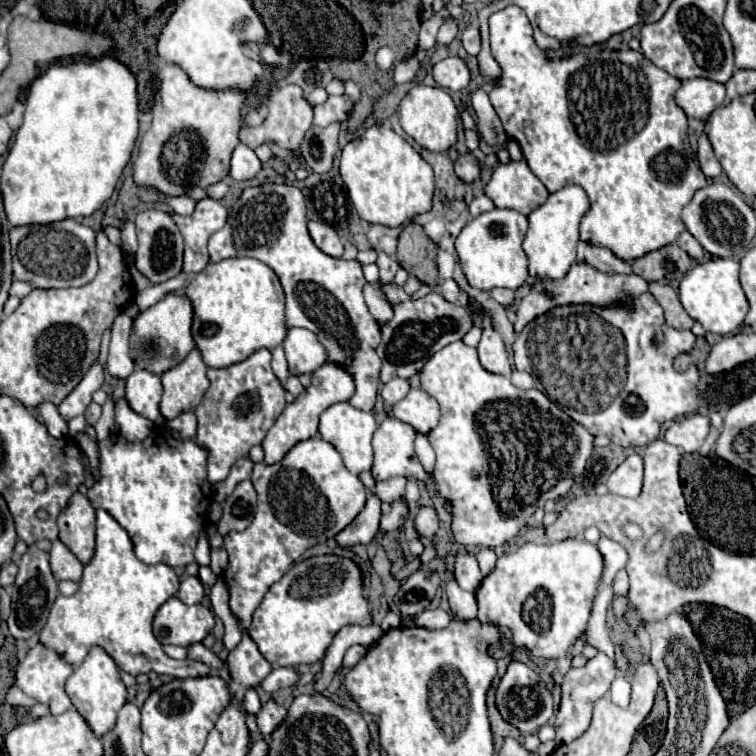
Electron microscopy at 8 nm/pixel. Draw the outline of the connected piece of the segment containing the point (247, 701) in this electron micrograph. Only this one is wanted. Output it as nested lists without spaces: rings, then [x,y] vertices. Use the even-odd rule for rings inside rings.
[[[248,690],[246,698],[244,698],[244,710],[246,710],[246,714],[256,714],[260,708],[262,708],[262,704],[260,704],[258,692],[256,690]]]

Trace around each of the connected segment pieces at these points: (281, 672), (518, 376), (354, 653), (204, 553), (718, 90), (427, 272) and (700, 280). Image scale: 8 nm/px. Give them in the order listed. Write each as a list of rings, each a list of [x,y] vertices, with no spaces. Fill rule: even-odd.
[[[276,668],[272,670],[264,680],[262,680],[262,688],[266,692],[276,692],[280,688],[288,688],[288,686],[294,686],[298,680],[298,674],[294,672],[294,668]]]
[[[514,370],[514,372],[512,372],[512,376],[510,376],[510,380],[512,380],[512,384],[514,384],[514,386],[518,386],[518,388],[524,388],[524,390],[534,386],[534,378],[532,378],[528,372]]]
[[[362,645],[351,646],[347,650],[343,658],[342,666],[344,668],[354,667],[360,661],[360,659],[364,656],[364,654],[366,654],[366,652],[367,652],[367,649]]]
[[[202,536],[202,538],[198,540],[198,546],[196,546],[194,556],[196,556],[196,562],[198,562],[200,566],[208,566],[208,564],[210,564],[210,548],[208,548],[208,538],[206,538],[206,536]]]
[[[690,78],[684,80],[676,92],[678,106],[684,108],[688,116],[708,120],[710,112],[724,102],[726,86],[708,78]]]
[[[410,222],[400,232],[396,260],[406,272],[414,274],[420,282],[434,286],[438,280],[436,250],[438,246],[426,236],[424,228],[416,222]]]
[[[712,258],[704,264],[694,266],[682,280],[680,280],[680,302],[686,312],[700,322],[708,332],[714,334],[730,334],[738,330],[748,314],[748,302],[740,288],[738,280],[738,262],[730,258]]]

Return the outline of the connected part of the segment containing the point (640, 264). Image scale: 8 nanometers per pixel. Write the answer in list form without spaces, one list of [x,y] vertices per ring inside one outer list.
[[[668,244],[640,258],[634,258],[630,266],[632,272],[642,276],[646,282],[670,282],[680,280],[690,270],[690,262],[692,260],[684,250],[680,250],[676,244]]]

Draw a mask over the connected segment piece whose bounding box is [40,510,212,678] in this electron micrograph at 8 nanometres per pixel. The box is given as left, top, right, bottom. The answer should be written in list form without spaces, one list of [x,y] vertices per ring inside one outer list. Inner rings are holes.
[[[96,510],[96,552],[94,552],[94,558],[84,566],[84,576],[82,576],[78,592],[72,596],[58,596],[56,598],[54,606],[50,608],[48,622],[40,634],[40,642],[50,646],[52,650],[58,650],[58,654],[62,654],[62,658],[66,658],[66,662],[70,662],[72,666],[80,664],[92,646],[102,646],[114,658],[114,662],[118,666],[122,666],[132,676],[136,676],[140,672],[148,674],[150,670],[158,672],[158,674],[168,674],[174,678],[210,676],[212,668],[206,666],[204,662],[168,658],[162,652],[162,644],[156,640],[156,636],[152,632],[154,614],[176,592],[178,592],[176,572],[166,564],[150,564],[148,566],[148,564],[140,562],[134,554],[134,546],[130,542],[130,536],[126,534],[126,530],[114,518],[110,518],[110,514],[106,514],[106,510]]]

